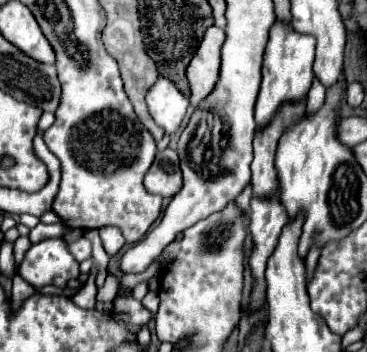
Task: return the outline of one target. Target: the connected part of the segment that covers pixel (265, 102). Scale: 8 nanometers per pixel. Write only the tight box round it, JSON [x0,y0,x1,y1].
[256,20,316,126]

